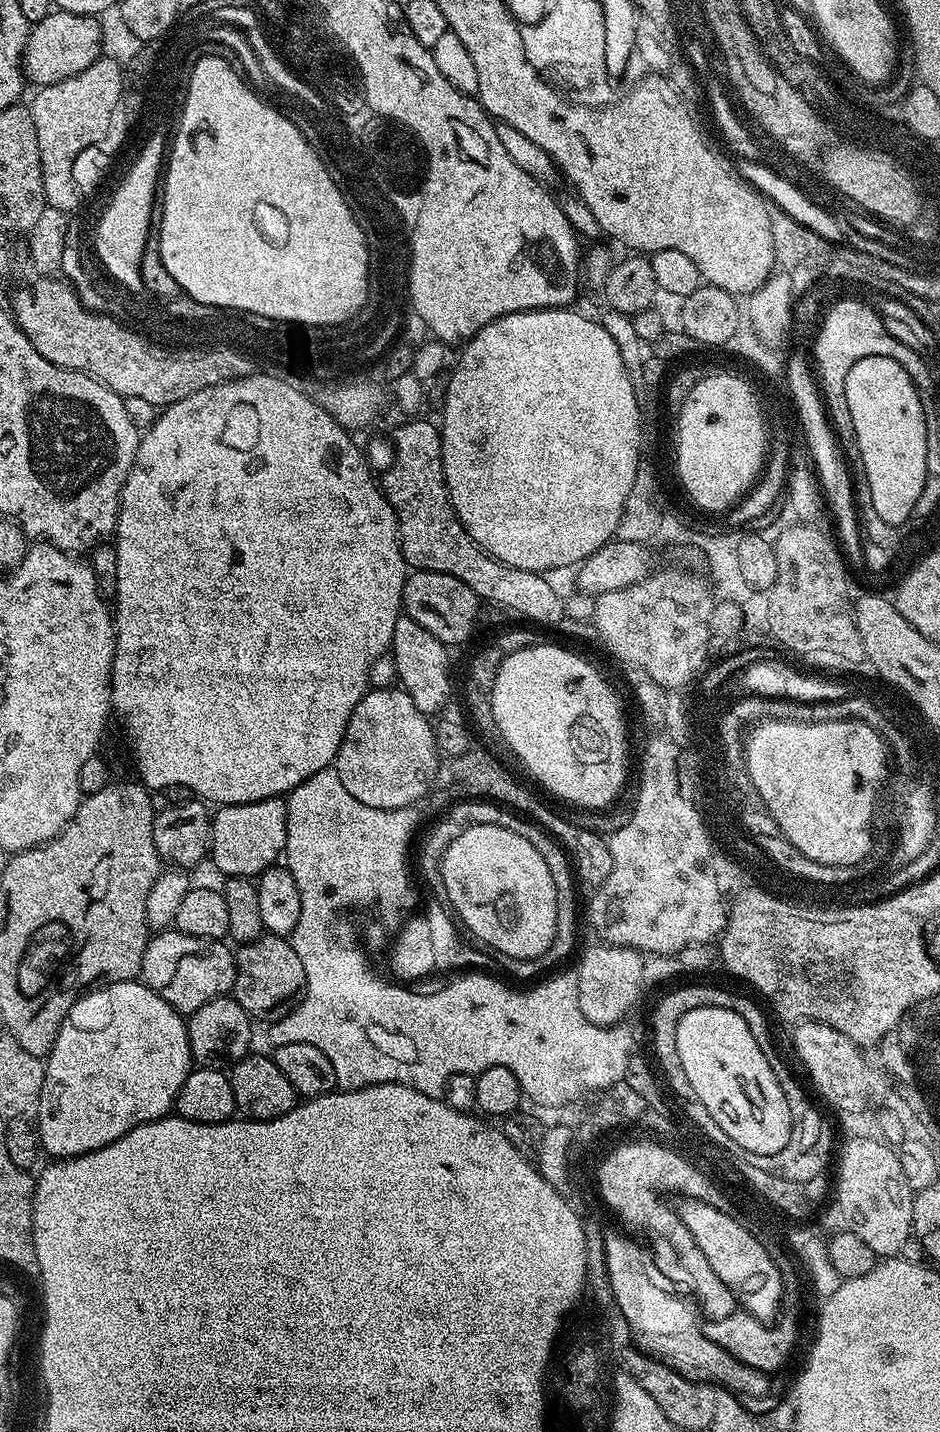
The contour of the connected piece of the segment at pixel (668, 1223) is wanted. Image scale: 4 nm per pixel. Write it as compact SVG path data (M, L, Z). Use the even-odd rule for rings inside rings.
M652 1144L624 1146L604 1164L596 1188L604 1199L605 1206L613 1212L613 1217L652 1230L648 1243L656 1258L656 1265L673 1285L685 1284L689 1288L687 1291L691 1299L708 1320L728 1318L732 1312L737 1311L738 1301L735 1294L724 1285L722 1278L718 1278L718 1274L714 1274L710 1262L706 1262L706 1254L698 1250L694 1234L690 1234L690 1230L686 1230L681 1222L679 1211L673 1205L671 1208L660 1197L660 1188L673 1188L674 1191L681 1192L679 1195L684 1198L701 1200L707 1204L720 1201L716 1192L692 1168L688 1168L688 1164L684 1164L683 1160L677 1159L671 1152L653 1147Z

